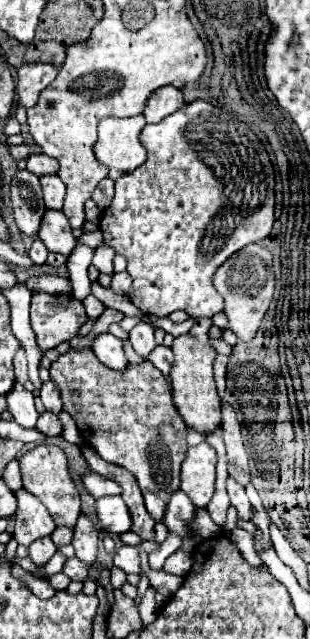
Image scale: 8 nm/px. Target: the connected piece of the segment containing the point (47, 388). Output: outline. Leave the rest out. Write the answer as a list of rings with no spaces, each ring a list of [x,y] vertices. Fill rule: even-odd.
[[[49,380],[49,382],[45,382],[43,384],[43,388],[41,388],[41,392],[39,392],[39,398],[43,400],[43,404],[45,404],[45,408],[49,410],[49,412],[53,412],[53,414],[59,414],[61,412],[61,392],[59,392],[59,388],[53,384],[53,380]]]

